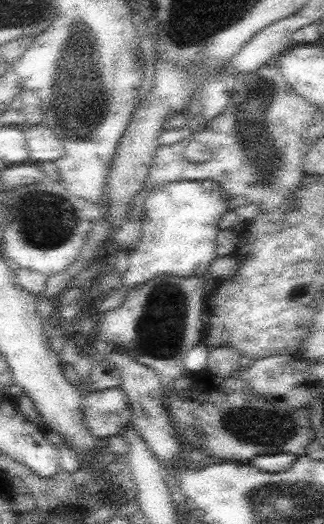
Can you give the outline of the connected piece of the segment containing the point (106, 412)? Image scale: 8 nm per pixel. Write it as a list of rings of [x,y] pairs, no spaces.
[[[121,387],[89,392],[82,400],[84,424],[96,440],[122,435],[133,418],[129,398]]]

